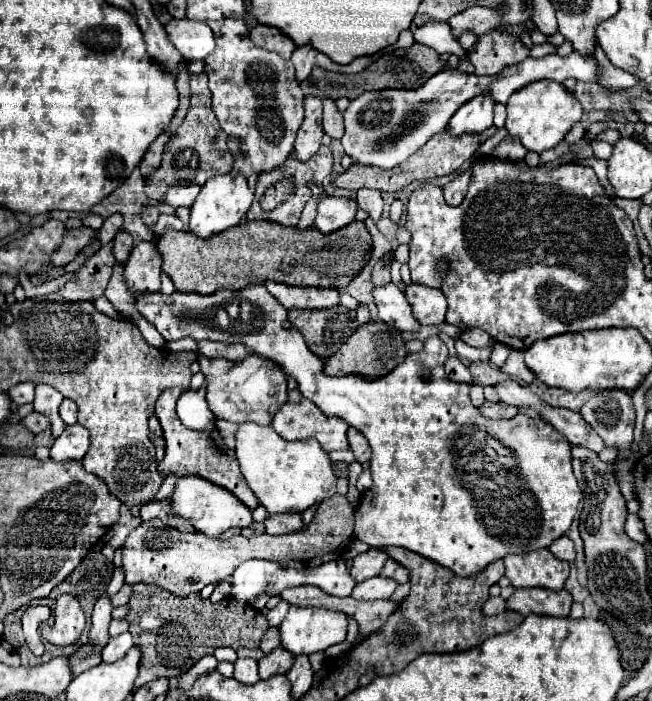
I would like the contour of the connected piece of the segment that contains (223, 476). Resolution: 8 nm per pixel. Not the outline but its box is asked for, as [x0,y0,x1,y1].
[155,387,259,509]

